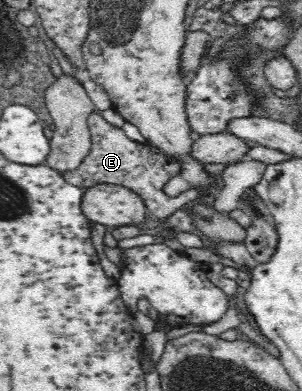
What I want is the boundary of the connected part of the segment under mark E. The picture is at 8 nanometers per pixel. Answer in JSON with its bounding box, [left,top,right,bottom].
[62,113,200,219]

